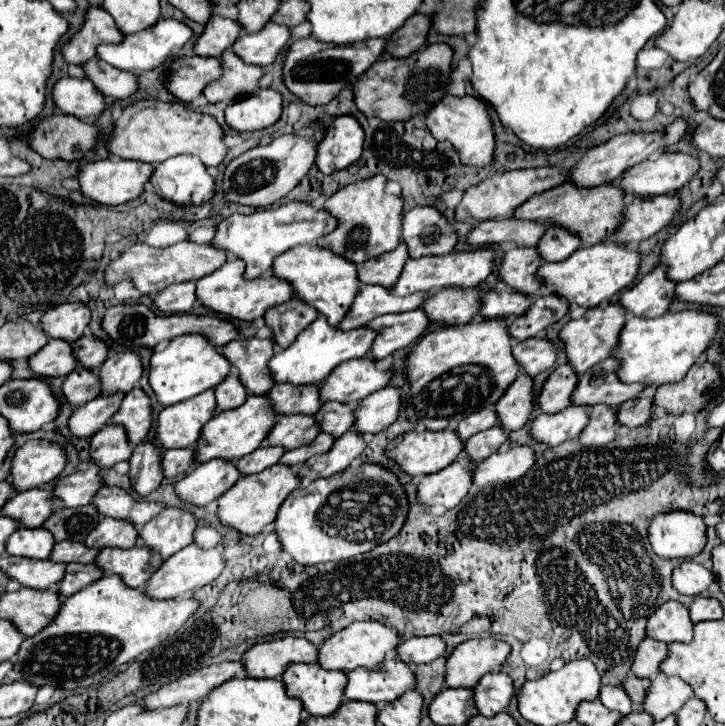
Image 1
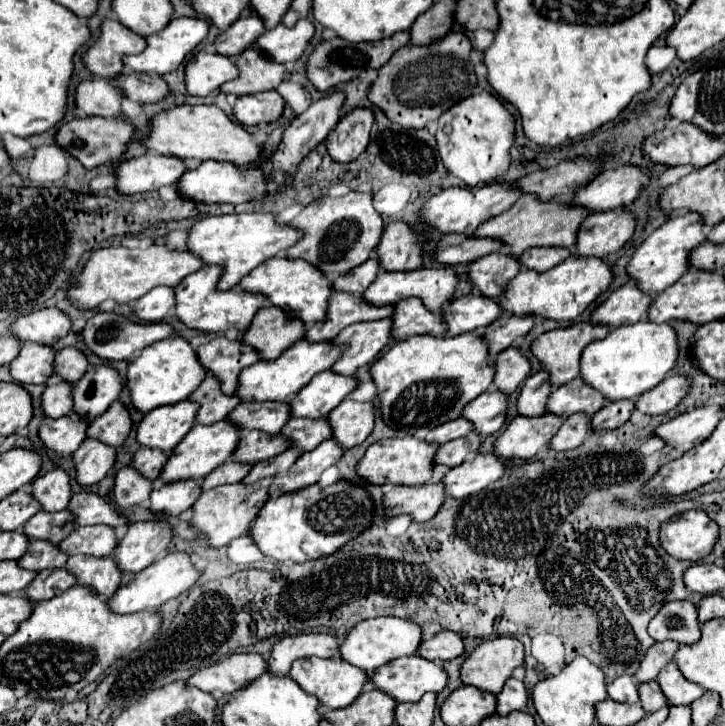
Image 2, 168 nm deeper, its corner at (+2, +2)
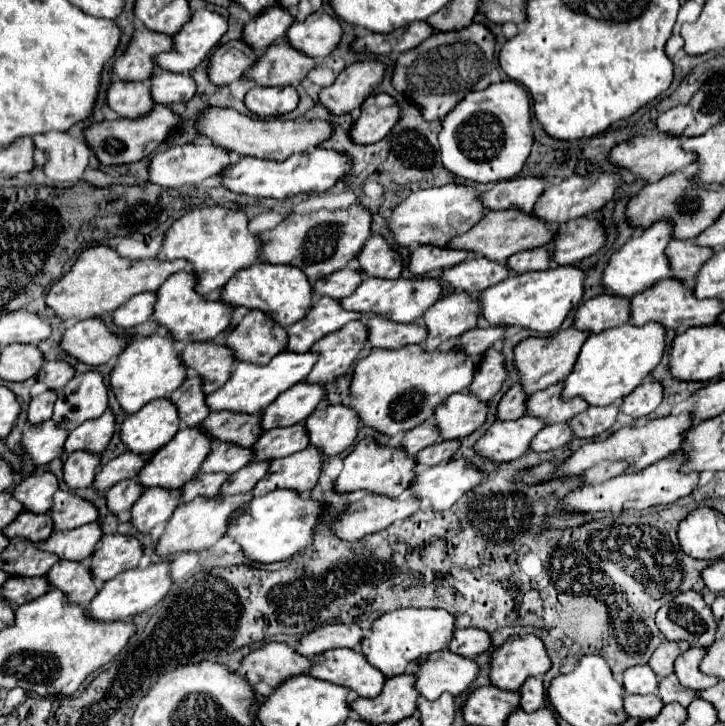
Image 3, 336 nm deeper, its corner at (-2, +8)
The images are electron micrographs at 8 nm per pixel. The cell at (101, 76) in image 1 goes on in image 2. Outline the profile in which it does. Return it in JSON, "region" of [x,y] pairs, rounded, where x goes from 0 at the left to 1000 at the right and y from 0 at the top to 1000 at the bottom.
{"region":[[[167,102],[161,107],[164,121],[170,124],[170,129],[192,143],[203,143],[203,140],[222,140],[230,135],[233,129],[233,118],[222,105],[203,105],[203,102]]]}

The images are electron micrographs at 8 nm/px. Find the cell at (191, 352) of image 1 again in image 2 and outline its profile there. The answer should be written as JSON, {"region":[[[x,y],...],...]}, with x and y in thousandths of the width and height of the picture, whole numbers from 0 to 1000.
{"region":[[[247,463],[219,468],[197,479],[194,488],[183,493],[175,504],[175,534],[181,543],[181,556],[192,567],[203,570],[211,562],[258,551],[263,540],[269,540],[274,526],[280,526],[283,515],[286,512],[274,504],[274,496],[269,493],[269,482],[261,477],[258,468]]]}

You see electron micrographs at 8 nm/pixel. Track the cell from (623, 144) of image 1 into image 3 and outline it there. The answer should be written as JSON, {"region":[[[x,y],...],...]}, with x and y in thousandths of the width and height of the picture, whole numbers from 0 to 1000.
{"region":[[[741,242],[705,245],[686,251],[680,262],[663,270],[663,275],[674,289],[697,289],[713,284],[721,292],[732,292],[749,262],[752,262],[752,245]]]}

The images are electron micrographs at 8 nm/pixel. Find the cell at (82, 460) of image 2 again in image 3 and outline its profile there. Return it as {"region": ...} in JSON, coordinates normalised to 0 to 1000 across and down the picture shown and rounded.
{"region":[[[98,623],[90,634],[90,642],[87,642],[87,658],[92,664],[92,669],[98,675],[103,672],[120,672],[131,664],[131,656],[134,656],[134,645],[139,642],[139,625],[131,628],[128,623]]]}

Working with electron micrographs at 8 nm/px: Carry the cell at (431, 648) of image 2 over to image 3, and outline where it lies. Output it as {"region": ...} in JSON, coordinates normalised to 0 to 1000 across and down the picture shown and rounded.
{"region":[[[630,865],[619,887],[619,895],[625,901],[636,901],[644,906],[661,904],[674,893],[677,893],[677,879],[669,868],[661,868],[661,865]]]}

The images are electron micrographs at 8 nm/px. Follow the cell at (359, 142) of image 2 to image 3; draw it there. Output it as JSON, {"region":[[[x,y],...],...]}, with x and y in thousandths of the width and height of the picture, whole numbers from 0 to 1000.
{"region":[[[514,129],[498,143],[495,163],[481,176],[487,198],[523,196],[550,165],[550,146],[537,129]]]}

